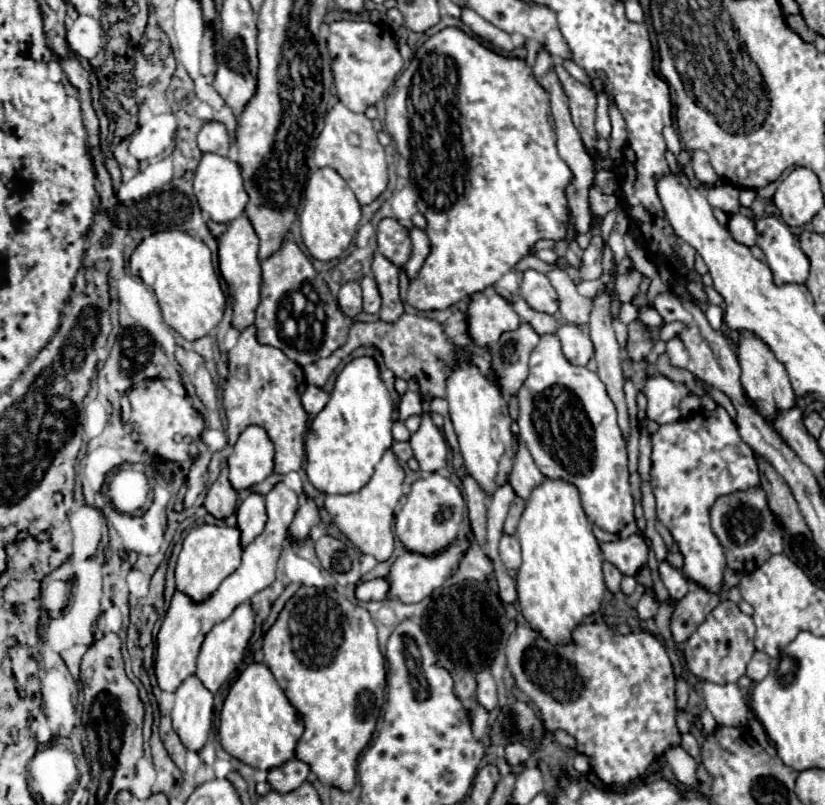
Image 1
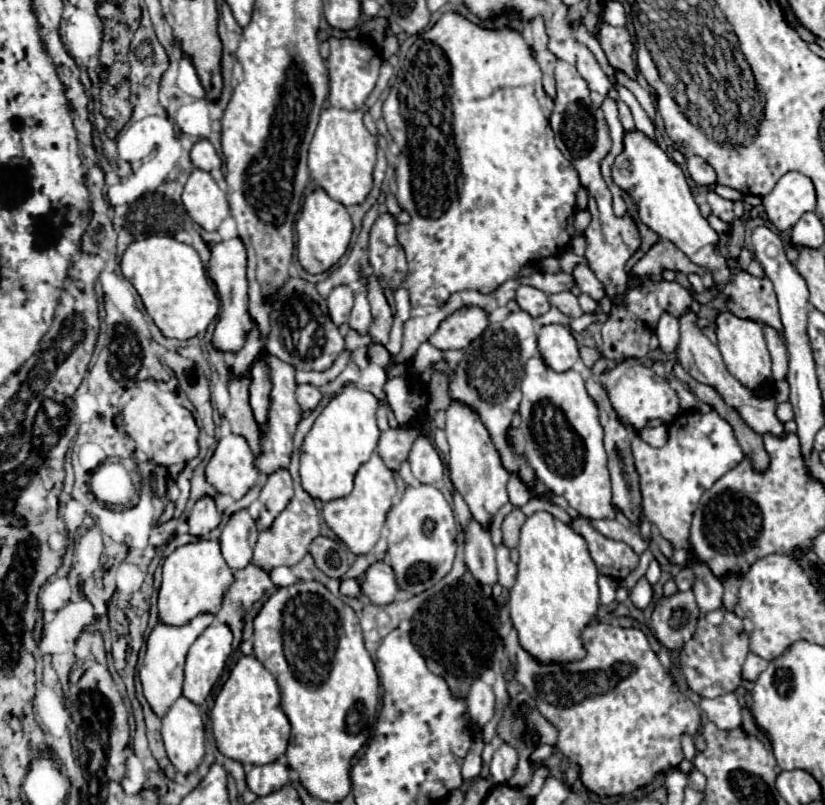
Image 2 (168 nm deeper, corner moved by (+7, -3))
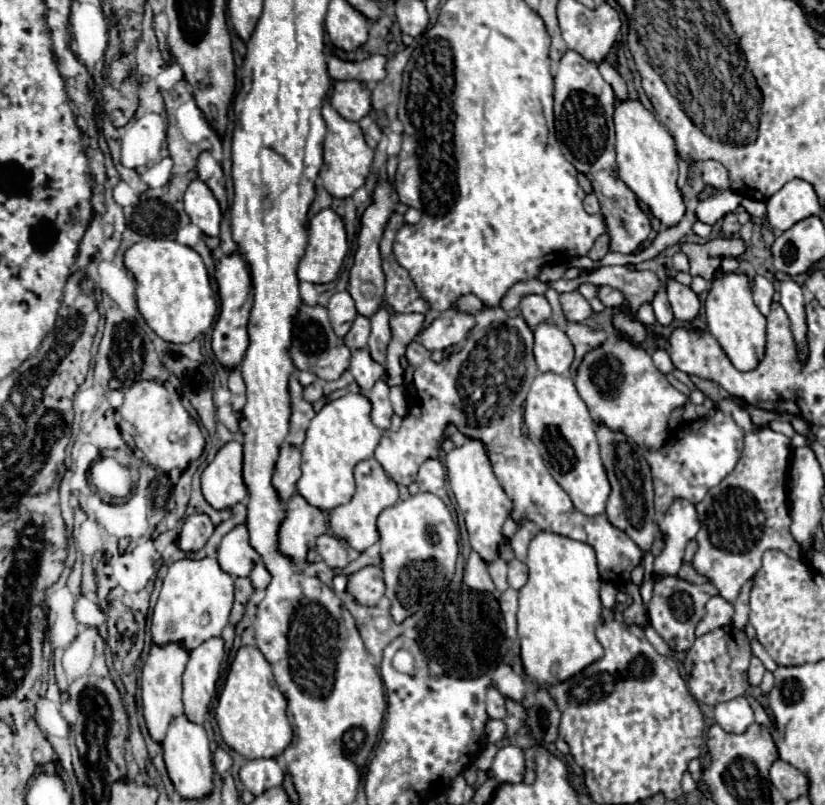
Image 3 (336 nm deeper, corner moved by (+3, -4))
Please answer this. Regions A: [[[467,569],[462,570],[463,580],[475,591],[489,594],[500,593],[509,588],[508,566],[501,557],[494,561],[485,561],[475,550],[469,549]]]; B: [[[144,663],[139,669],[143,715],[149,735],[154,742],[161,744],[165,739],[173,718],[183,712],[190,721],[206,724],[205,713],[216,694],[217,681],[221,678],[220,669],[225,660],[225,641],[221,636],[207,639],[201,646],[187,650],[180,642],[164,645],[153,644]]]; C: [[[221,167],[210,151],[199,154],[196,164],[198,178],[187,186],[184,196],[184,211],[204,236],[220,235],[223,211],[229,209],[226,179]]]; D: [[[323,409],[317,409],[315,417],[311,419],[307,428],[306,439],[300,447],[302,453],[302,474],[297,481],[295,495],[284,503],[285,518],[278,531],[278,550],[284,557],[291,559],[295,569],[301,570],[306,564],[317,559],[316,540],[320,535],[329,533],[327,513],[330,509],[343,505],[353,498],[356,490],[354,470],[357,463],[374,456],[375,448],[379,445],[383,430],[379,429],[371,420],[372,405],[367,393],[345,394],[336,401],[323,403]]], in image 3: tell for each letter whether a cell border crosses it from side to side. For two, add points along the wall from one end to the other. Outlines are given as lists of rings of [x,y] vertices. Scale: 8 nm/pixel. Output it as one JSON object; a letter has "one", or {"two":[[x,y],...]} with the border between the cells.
{"A":{"two":[[486,562],[486,571],[497,592]]},"B":{"two":[[190,650],[181,675],[181,699],[184,711]]},"C":{"two":[[198,178],[207,185],[223,210]]},"D":{"two":[[296,492],[311,503],[326,513]]}}

